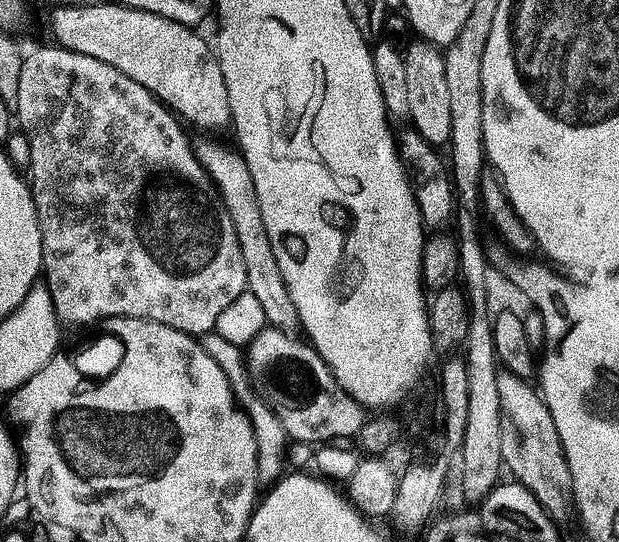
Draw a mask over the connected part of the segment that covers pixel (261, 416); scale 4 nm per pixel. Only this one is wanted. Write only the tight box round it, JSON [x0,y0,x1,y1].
[200,332,290,484]

